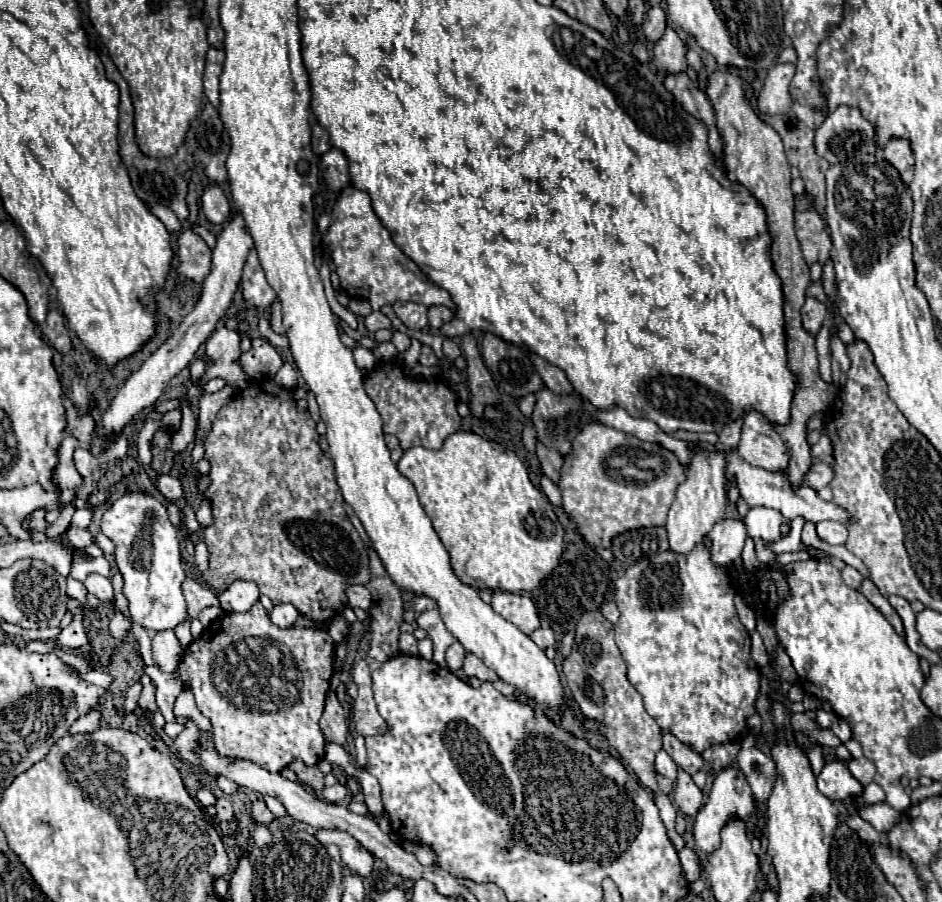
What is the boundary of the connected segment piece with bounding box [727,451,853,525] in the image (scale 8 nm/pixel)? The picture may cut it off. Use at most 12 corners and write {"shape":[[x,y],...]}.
{"shape":[[727,457],[727,477],[737,479],[749,507],[801,515],[813,523],[843,525],[853,515],[823,501],[809,486],[783,474]]}

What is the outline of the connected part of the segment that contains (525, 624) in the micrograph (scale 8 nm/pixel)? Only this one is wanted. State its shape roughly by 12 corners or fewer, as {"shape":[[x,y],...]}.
{"shape":[[495,591],[491,607],[525,635],[539,629],[533,601]]}

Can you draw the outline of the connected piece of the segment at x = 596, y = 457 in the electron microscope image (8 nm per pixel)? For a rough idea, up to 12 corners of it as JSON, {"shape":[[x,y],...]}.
{"shape":[[593,421],[565,457],[563,509],[591,545],[661,527],[685,467]]}

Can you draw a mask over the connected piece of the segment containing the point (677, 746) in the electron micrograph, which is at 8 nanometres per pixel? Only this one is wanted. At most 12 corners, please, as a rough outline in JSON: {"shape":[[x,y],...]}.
{"shape":[[663,731],[663,749],[687,773],[703,769],[703,757]]}

